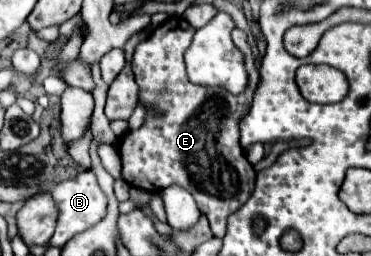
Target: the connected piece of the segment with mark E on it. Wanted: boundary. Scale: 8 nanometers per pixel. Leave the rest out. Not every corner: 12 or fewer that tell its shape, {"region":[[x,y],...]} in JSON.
{"region":[[183,16],[135,48],[139,100],[161,116],[119,140],[123,178],[193,194],[223,238],[255,170],[239,144],[247,90],[189,82]]}

